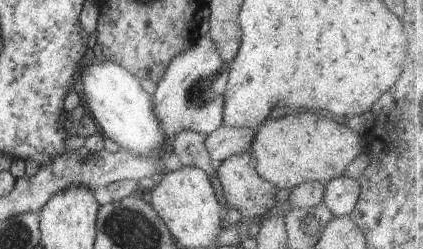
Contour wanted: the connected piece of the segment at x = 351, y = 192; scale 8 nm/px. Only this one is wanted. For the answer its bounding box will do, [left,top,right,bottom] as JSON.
[322,177,360,217]

